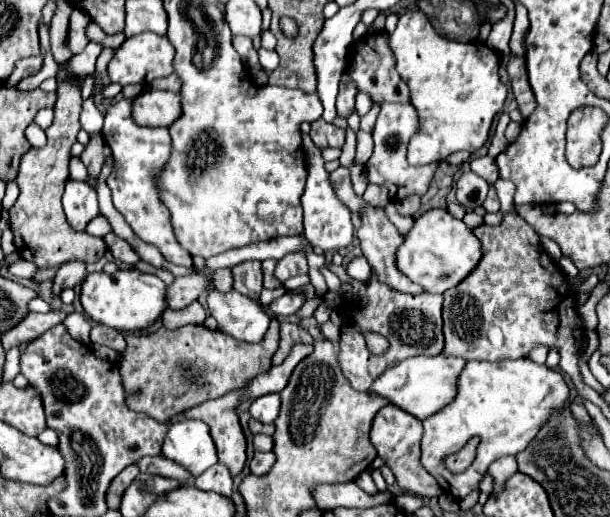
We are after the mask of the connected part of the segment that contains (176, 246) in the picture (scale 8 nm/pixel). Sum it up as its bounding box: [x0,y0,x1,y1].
[102,99,192,265]

